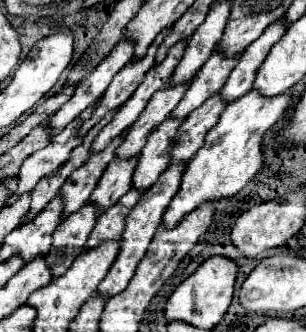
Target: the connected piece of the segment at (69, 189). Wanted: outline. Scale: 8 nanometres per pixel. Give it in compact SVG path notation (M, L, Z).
M124 130L120 136L116 136L102 152L90 154L88 162L68 176L66 184L60 190L60 194L66 196L66 212L70 212L70 214L78 212L78 208L82 208L88 202L90 194L94 192L94 188L98 184L98 178L104 174L110 160L116 158L116 148L122 144L126 134L128 134L128 130Z

